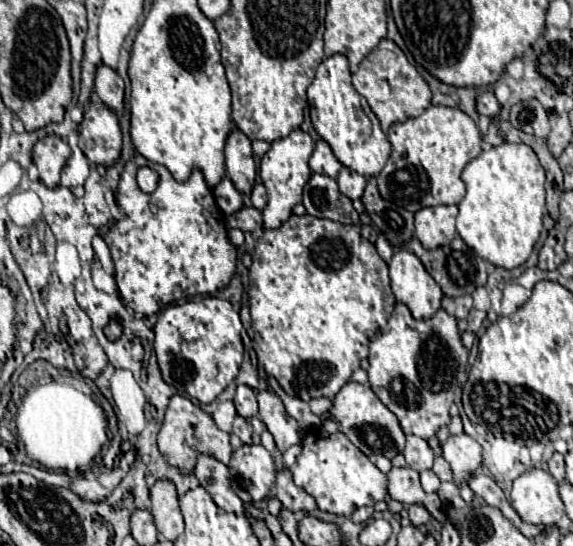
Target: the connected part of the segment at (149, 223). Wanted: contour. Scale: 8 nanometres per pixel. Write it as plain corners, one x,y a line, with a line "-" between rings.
126,162
116,188
116,202
122,212
122,218
116,220
104,236
112,254
114,280
120,298
140,316
152,316
180,298
188,298
194,294
214,294
230,282
236,270
236,246
228,240
224,218
202,172
194,170
186,182
176,182
164,166
150,164
150,168
160,174
160,180
158,188
152,194
146,194
136,184
138,166
134,162

